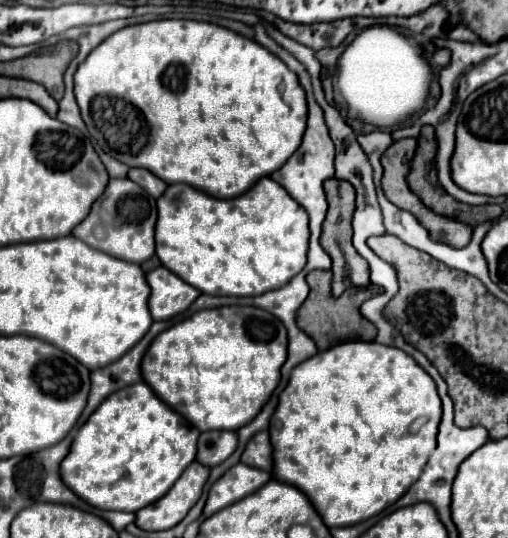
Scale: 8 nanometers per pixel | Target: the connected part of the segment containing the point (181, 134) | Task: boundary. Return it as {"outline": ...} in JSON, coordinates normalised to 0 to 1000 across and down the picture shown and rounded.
{"outline":[[[301,37],[242,52],[159,115],[148,152],[163,227],[215,290],[285,312],[329,342],[364,338],[423,368],[463,368],[506,331],[549,316],[600,245],[604,190],[585,138],[494,71],[411,41]]]}

